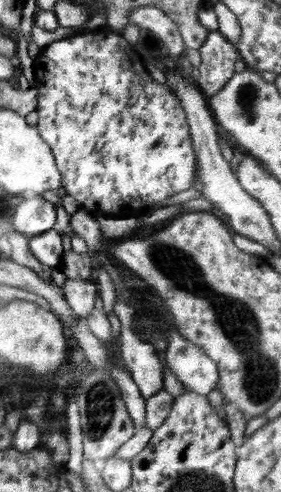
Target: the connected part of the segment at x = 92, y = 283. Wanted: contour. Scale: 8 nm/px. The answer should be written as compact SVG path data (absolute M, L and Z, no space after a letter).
M67 278L62 288L70 309L78 317L86 319L94 309L99 292L95 279L80 280L79 278Z

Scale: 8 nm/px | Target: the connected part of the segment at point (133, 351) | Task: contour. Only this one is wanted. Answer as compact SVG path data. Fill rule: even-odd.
M115 300L114 314L120 322L120 358L125 369L138 385L141 395L147 399L162 390L164 366L150 343L142 342L134 330L136 312L122 301Z

